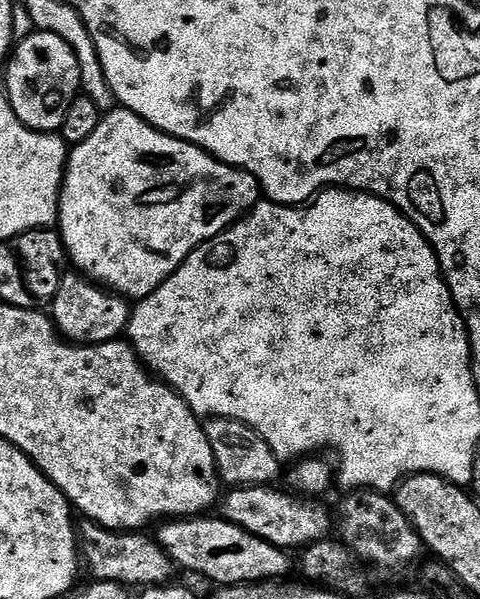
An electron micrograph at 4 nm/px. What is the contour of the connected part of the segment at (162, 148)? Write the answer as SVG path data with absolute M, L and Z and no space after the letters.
M117 106L110 112L103 113L94 134L86 138L86 142L75 145L68 153L68 164L64 168L64 185L60 191L60 215L58 217L58 231L64 248L68 252L71 267L86 276L109 292L115 292L117 296L123 296L132 302L145 300L158 286L162 286L172 277L186 262L186 258L207 240L212 240L219 232L225 232L231 224L235 224L244 216L247 216L257 204L261 203L262 189L259 182L244 168L235 168L229 164L223 164L216 160L209 152L203 152L198 146L194 146L185 140L174 138L165 132L159 132L154 126L150 126L138 114L130 109Z

